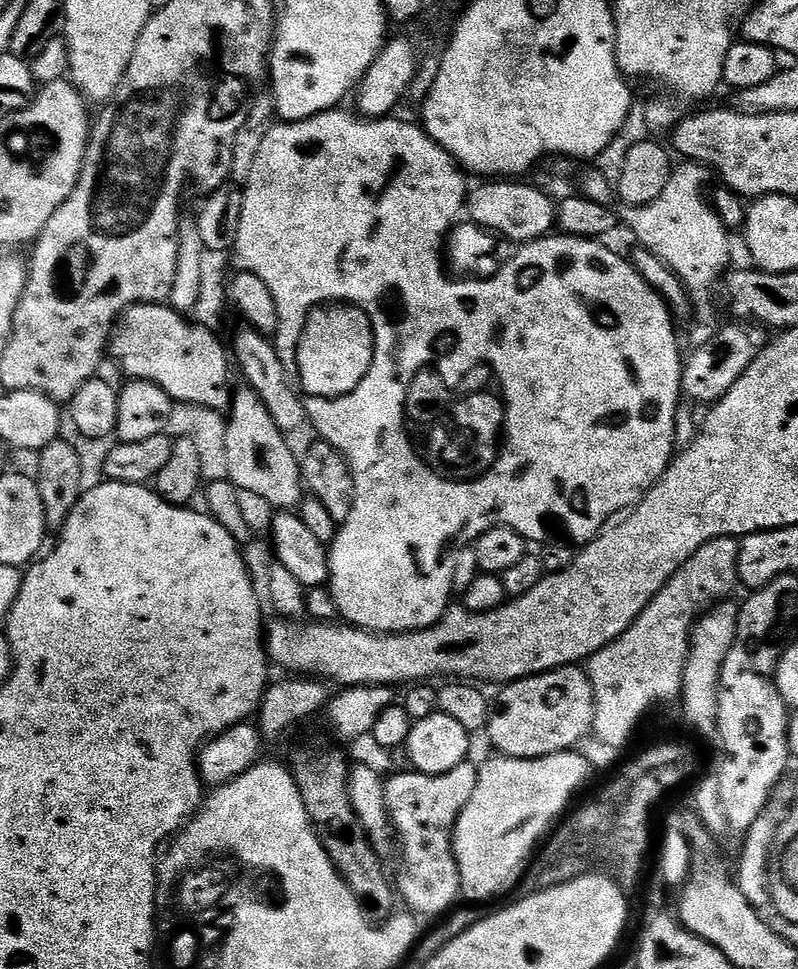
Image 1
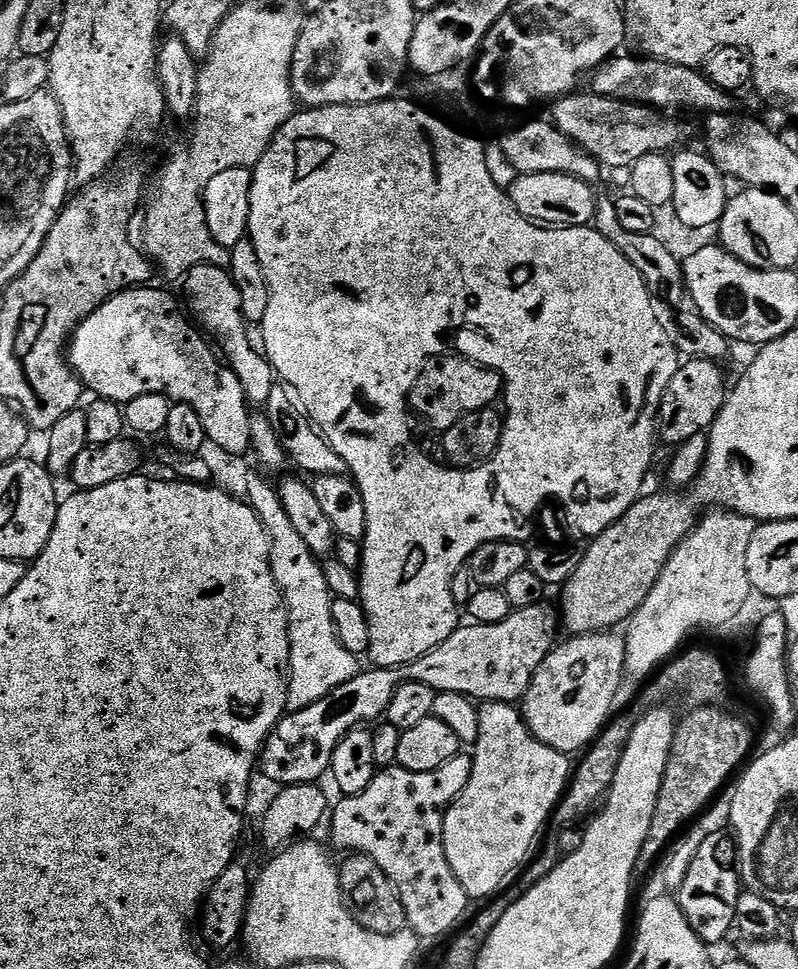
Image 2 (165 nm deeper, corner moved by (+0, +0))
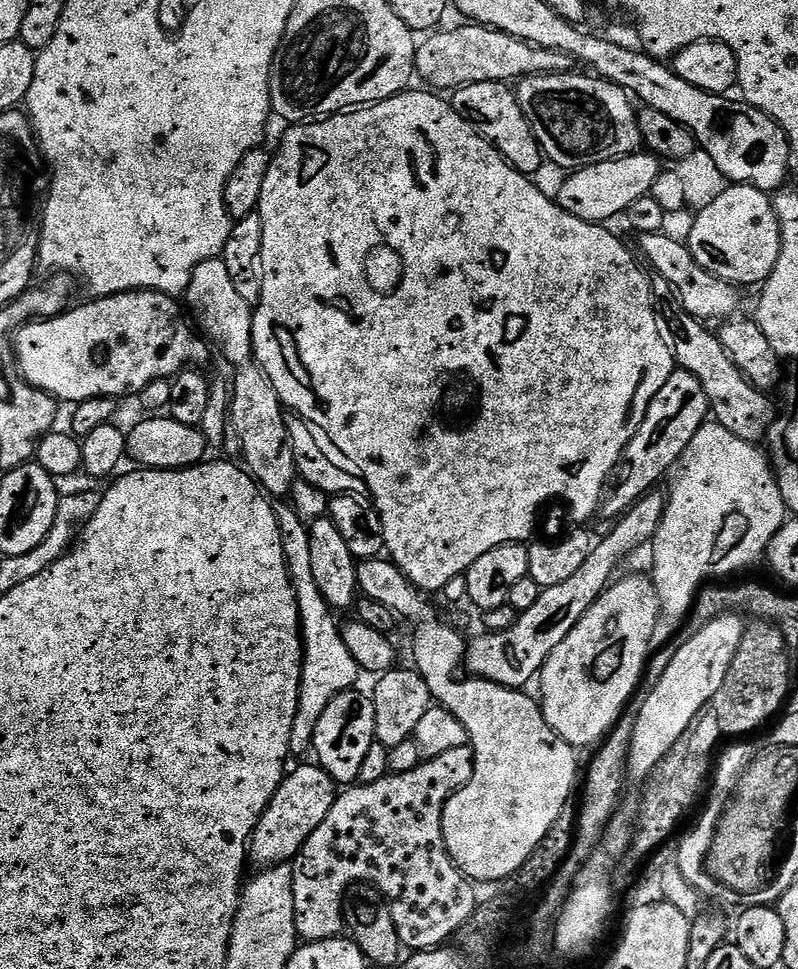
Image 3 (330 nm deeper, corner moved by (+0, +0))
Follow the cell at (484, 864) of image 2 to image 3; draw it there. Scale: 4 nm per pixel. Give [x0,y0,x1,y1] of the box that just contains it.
[356,558,578,882]

